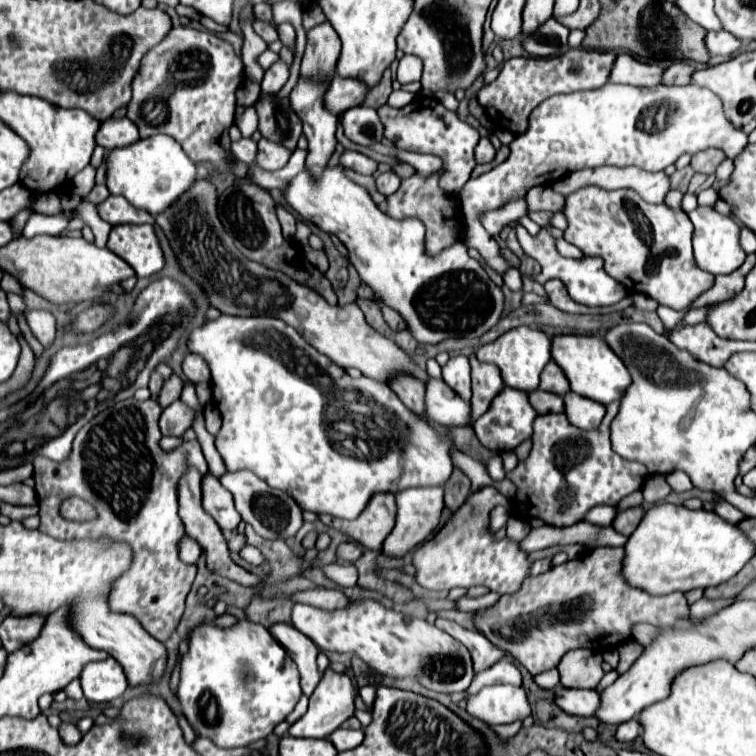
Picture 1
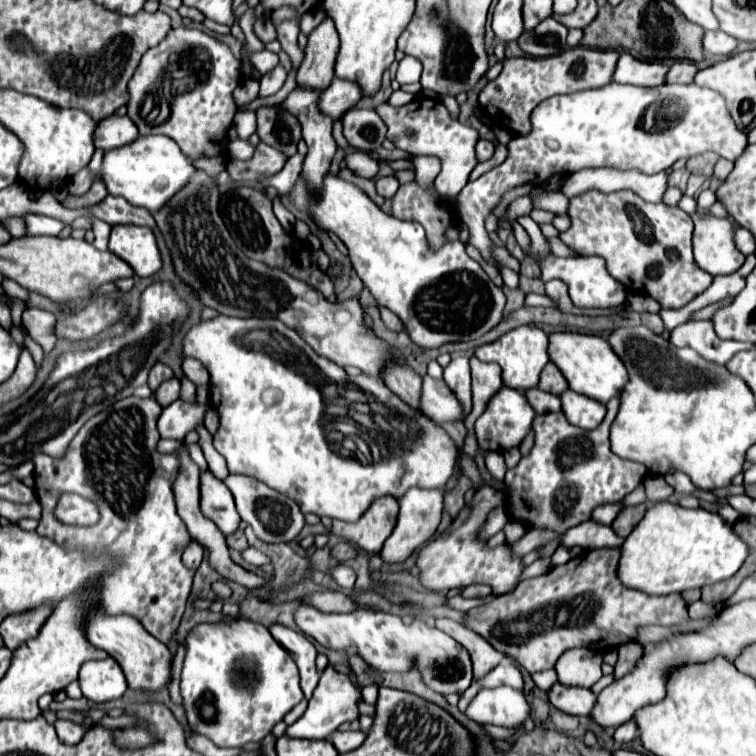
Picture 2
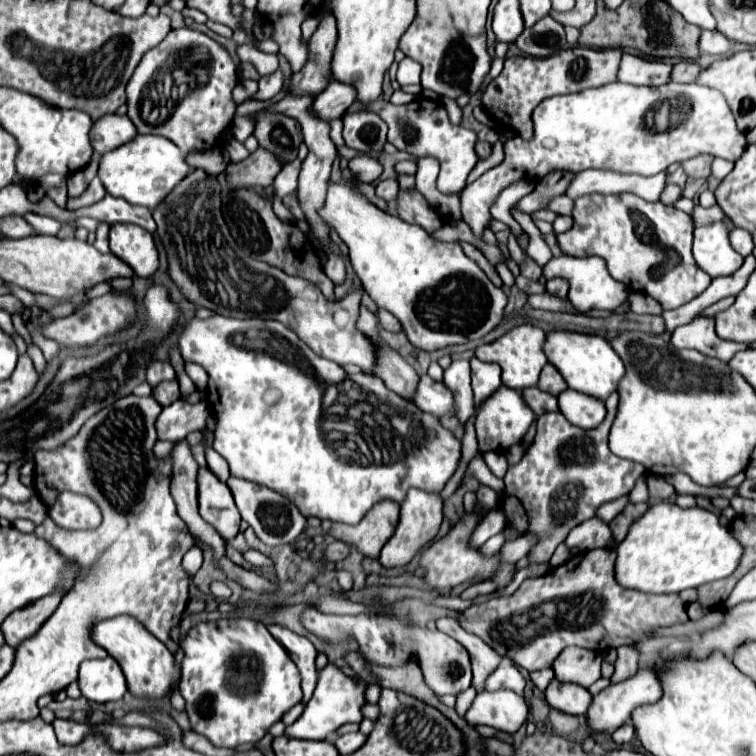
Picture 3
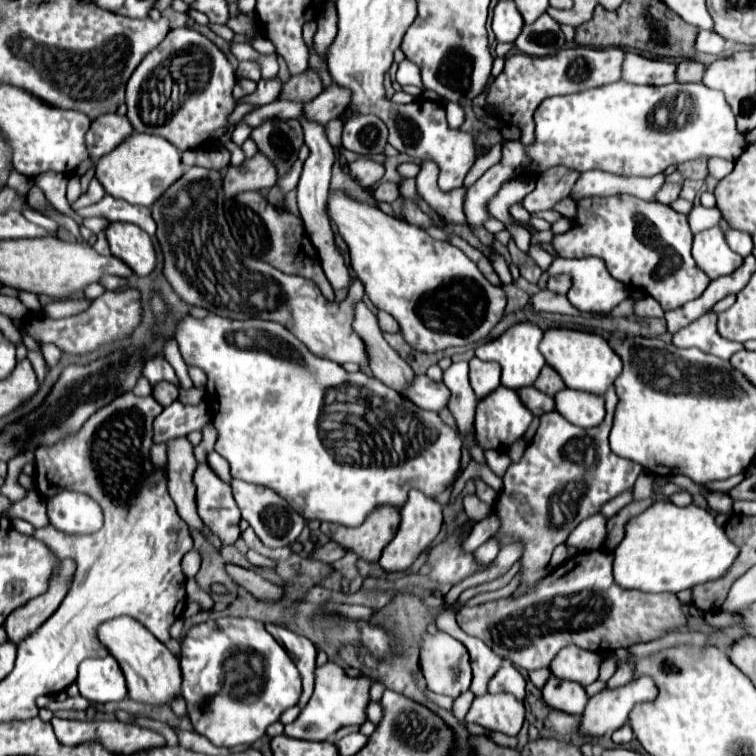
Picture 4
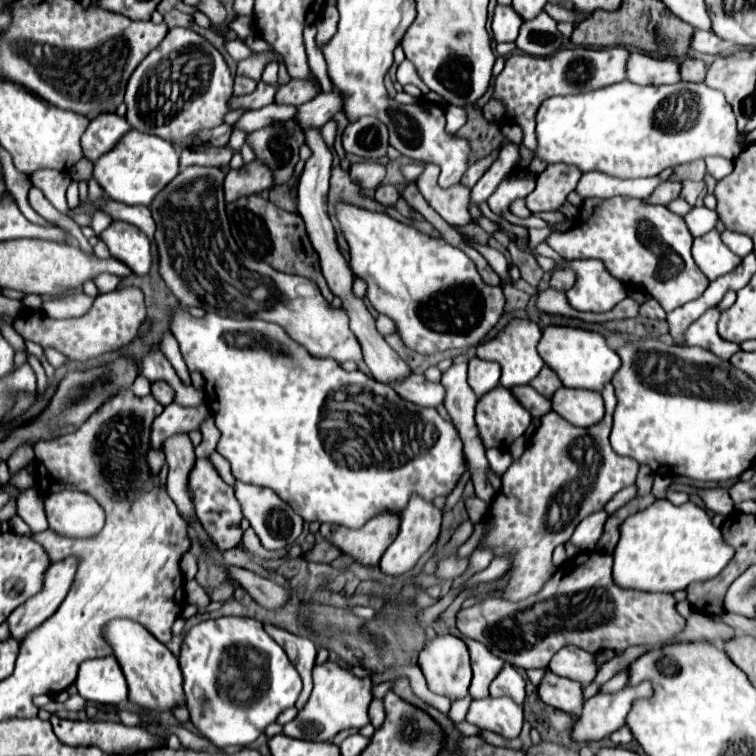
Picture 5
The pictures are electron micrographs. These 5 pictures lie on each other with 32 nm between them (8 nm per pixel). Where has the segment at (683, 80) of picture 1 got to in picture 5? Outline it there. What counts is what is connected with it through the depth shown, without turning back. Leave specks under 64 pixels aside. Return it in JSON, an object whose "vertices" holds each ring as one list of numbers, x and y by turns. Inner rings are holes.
{"vertices":[[684,58,680,62,680,80,684,82,702,82,706,76,706,64,702,60]]}

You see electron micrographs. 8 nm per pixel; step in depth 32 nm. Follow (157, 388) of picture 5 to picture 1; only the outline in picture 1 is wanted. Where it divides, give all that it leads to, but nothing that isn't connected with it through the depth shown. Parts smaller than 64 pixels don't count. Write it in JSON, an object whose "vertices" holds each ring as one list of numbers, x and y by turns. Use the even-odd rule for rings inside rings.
{"vertices":[[172,374,172,376,164,382,164,388,162,388,160,396,158,396,158,404,160,404,162,408,166,408,168,404,172,404,172,402,180,400,182,388,184,388,184,380,182,380,180,376]]}

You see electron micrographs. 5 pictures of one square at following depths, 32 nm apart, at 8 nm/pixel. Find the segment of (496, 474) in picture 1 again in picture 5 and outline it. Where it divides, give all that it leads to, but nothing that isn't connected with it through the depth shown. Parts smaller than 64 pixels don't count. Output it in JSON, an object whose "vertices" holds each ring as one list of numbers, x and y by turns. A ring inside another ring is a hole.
{"vertices":[[504,448,486,450,486,458,488,458,488,462,490,462,492,472,498,474,498,476,502,476,502,474,508,470,508,466,512,464,512,456,510,456,510,452,504,450]]}

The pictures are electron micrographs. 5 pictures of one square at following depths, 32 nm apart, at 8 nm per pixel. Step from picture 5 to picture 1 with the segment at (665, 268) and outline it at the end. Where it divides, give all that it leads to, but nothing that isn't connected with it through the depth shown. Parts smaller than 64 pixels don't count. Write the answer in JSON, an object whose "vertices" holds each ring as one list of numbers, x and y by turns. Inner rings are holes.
{"vertices":[[584,186,566,196,564,216,568,228,564,238,578,246,584,256,598,256,604,260,606,272,618,280,628,292,640,292,654,298,658,304,670,306,674,310,688,310,694,300,714,286,714,276,696,266,692,254,692,222,686,212,676,212,666,204,648,204,636,194,636,190,604,190,600,186]]}

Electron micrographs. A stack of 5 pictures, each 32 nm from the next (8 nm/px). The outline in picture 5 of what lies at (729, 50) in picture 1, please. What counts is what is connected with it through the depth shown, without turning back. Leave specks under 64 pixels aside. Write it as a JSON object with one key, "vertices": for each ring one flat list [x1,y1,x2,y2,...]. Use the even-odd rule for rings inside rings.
{"vertices":[[696,30,694,38,692,38,692,48,696,52,702,52,702,54,720,54,722,52,722,44,724,44,724,40,718,38,714,32]]}

